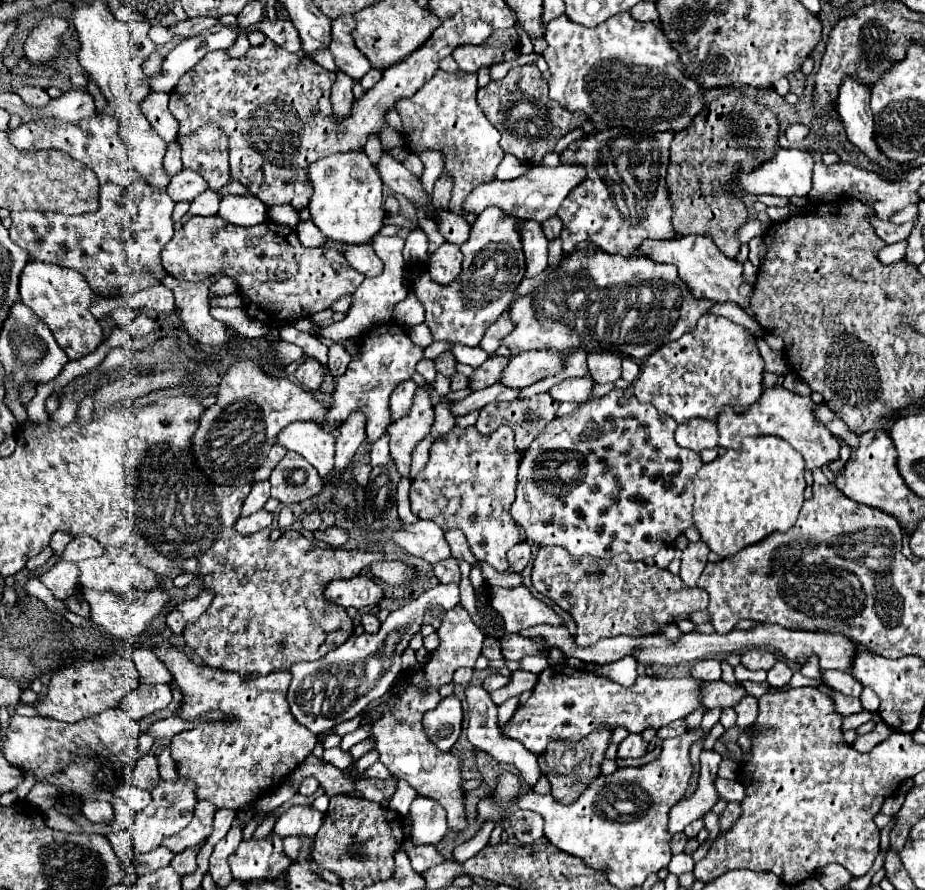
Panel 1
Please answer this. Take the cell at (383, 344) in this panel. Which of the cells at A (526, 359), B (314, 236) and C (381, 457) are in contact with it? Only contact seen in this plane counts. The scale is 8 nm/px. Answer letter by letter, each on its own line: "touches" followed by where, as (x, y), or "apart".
A: apart
B: apart
C: touches (376, 440)

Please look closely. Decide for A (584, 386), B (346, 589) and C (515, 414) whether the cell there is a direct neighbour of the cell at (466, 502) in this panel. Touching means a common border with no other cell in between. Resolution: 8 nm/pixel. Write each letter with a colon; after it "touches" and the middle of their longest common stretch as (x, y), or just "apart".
A: apart
B: apart
C: touches (500, 426)

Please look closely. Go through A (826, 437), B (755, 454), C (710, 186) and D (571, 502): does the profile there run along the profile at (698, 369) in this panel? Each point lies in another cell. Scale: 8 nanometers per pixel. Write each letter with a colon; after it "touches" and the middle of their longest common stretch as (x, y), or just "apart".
A: touches (736, 407)
B: apart
C: apart
D: touches (656, 409)

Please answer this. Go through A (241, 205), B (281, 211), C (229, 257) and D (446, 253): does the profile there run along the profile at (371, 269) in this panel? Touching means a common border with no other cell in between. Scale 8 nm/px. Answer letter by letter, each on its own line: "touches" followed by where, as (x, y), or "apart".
A: apart
B: apart
C: touches (352, 266)
D: apart

